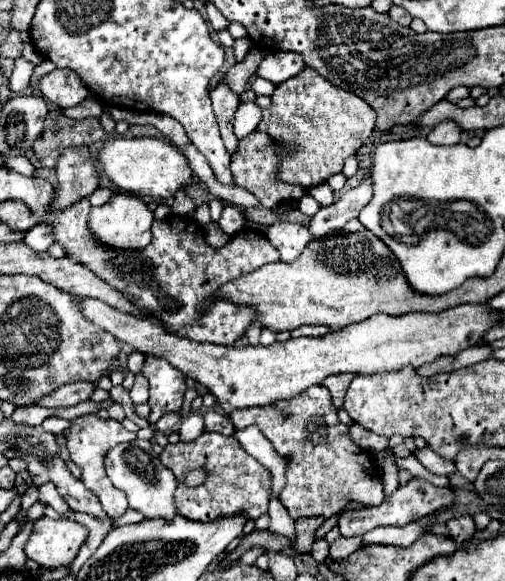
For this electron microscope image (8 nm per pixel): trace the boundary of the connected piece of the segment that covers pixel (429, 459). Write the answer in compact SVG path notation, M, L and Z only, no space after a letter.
M430 447L418 449L414 455L416 455L416 459L418 459L426 469L430 469L432 473L438 473L438 475L452 475L452 473L456 471L454 461L436 455Z

